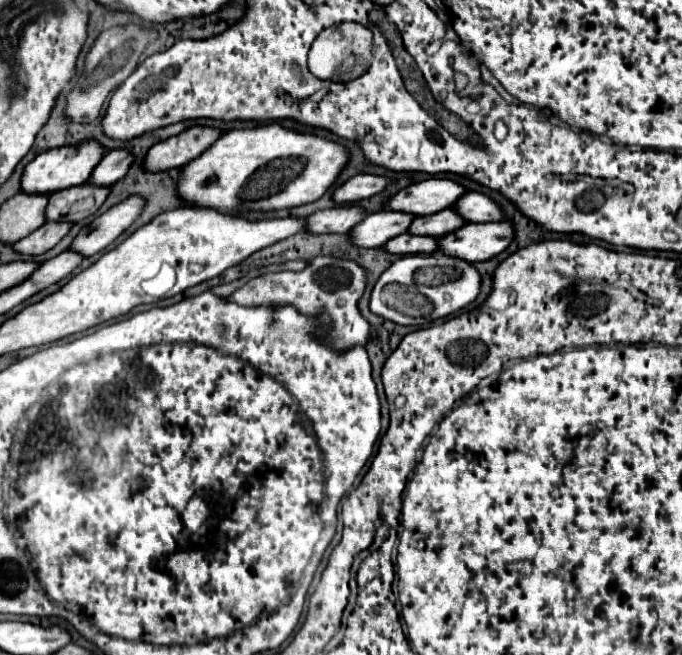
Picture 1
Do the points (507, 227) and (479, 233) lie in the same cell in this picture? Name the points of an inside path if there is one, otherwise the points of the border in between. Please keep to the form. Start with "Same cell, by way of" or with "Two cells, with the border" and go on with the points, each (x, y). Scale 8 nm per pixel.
Same cell, by way of (493, 229)

